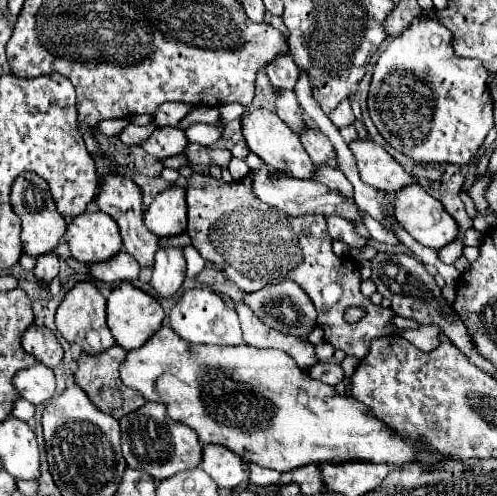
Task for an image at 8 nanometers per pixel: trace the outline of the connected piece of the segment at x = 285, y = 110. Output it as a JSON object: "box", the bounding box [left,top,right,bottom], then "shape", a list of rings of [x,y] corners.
{"box":[275,89,307,135],"shape":[[[277,89],[277,99],[275,99],[275,113],[281,117],[281,121],[295,133],[295,135],[303,135],[307,131],[307,125],[301,117],[301,109],[297,103],[295,93],[287,93],[283,89]]]}

